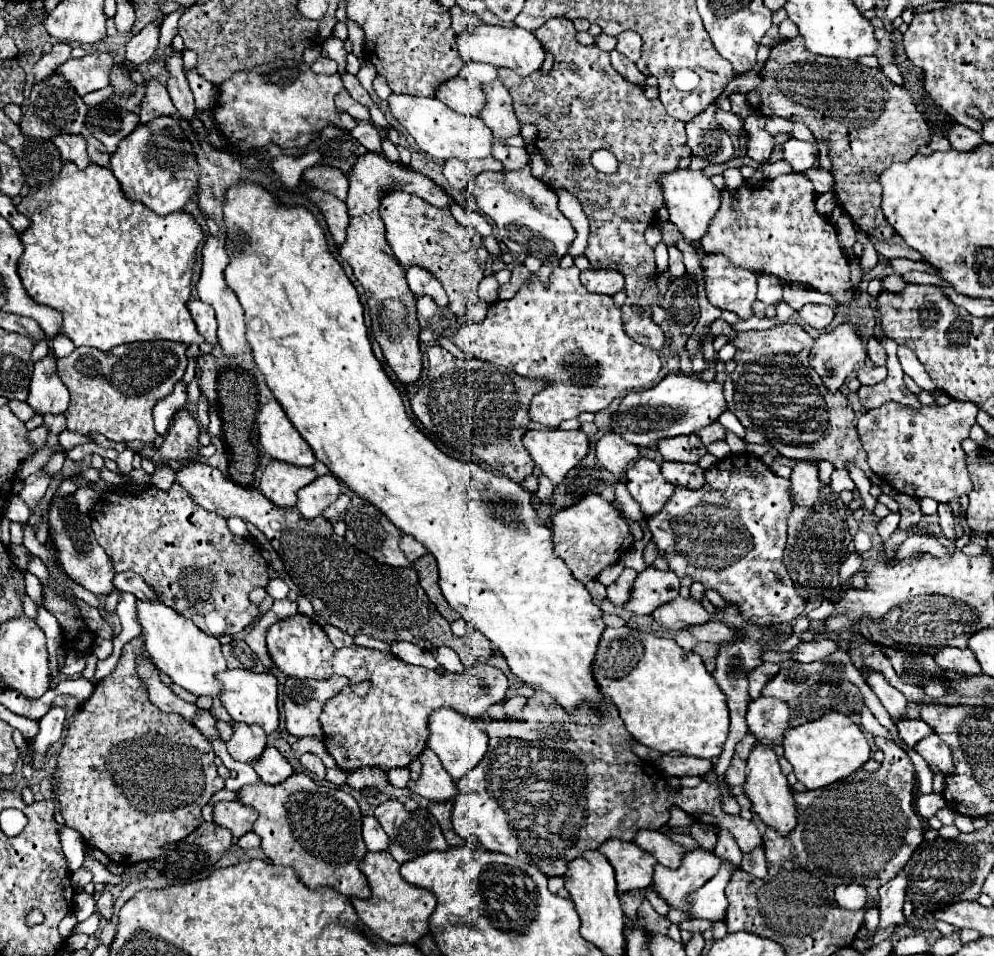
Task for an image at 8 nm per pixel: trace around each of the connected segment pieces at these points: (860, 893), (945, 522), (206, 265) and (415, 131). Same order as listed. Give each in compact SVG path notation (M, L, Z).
M848 884L848 886L836 888L834 894L836 894L836 902L840 908L858 910L858 908L866 906L866 890L858 884Z
M940 504L938 506L938 516L940 516L940 528L942 528L942 534L950 540L956 540L956 534L954 534L954 516L952 512L948 510L948 504Z
M208 236L206 242L204 242L204 248L202 248L202 272L200 272L200 280L196 284L196 290L198 290L198 298L206 304L210 304L216 312L216 320L218 320L218 342L222 346L222 350L228 354L228 356L236 356L236 354L242 354L246 350L246 326L244 326L244 310L236 298L236 294L228 288L226 280L224 280L224 268L228 266L230 258L226 254L226 248L224 248L224 242L216 236Z
M392 94L388 98L388 104L390 104L392 116L416 140L418 148L424 154L432 156L434 160L440 160L440 162L448 158L476 160L476 158L486 158L492 152L492 132L478 116L458 114L436 98L416 98L416 96L406 96L406 94L398 94L398 96Z

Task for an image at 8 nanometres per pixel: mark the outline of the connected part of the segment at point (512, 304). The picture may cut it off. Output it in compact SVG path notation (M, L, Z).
M576 266L556 268L548 280L548 284L540 282L536 274L530 276L526 284L514 294L512 300L492 302L486 318L476 324L468 322L462 326L452 342L468 356L476 360L494 362L514 370L526 378L550 378L554 384L550 388L538 392L530 402L530 418L548 428L558 428L562 420L576 418L582 412L598 412L612 404L614 398L622 396L628 390L644 388L654 382L660 372L660 356L658 352L634 342L622 328L622 310L614 304L612 296L592 294L588 292L580 280L580 270Z

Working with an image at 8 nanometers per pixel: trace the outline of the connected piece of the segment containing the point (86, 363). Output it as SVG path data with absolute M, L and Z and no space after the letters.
M132 342L112 348L110 352L100 352L94 348L76 348L68 358L56 362L58 376L70 392L70 406L66 410L68 430L78 434L98 432L114 442L154 442L158 438L152 422L152 408L156 400L168 396L178 380L182 380L186 370L186 344L182 342Z

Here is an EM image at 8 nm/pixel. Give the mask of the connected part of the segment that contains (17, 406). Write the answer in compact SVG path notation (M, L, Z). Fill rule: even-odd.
M8 400L8 406L10 410L14 412L14 416L20 420L20 422L26 422L34 416L34 410L26 404L26 402L18 402L18 400Z

